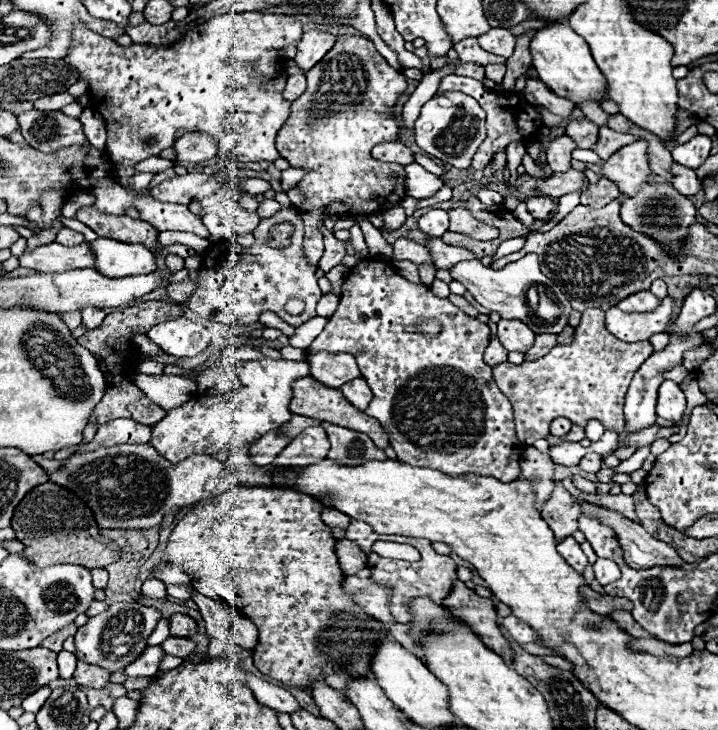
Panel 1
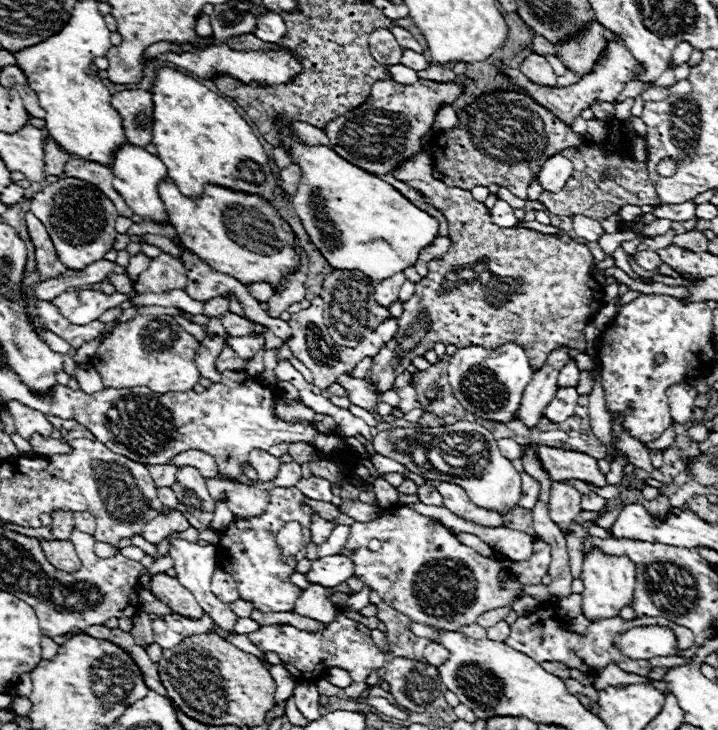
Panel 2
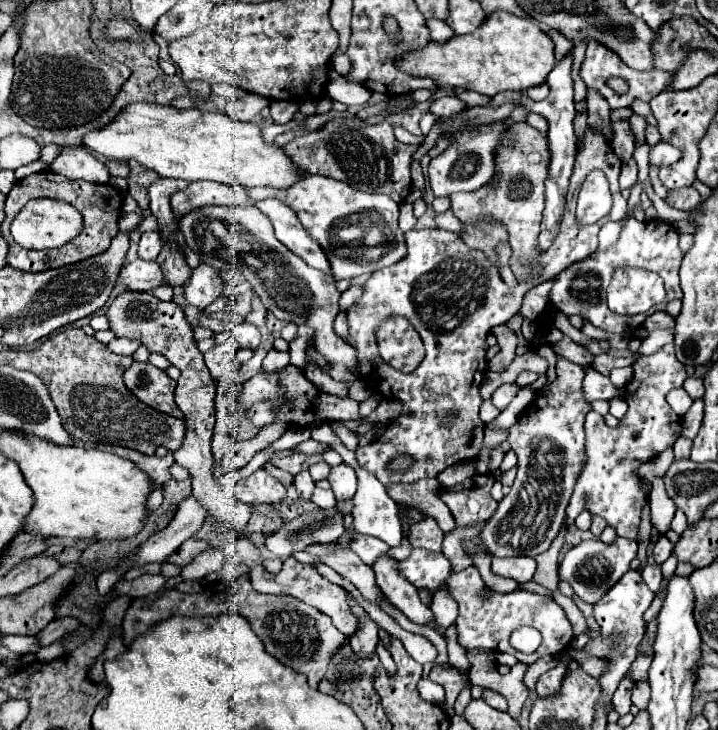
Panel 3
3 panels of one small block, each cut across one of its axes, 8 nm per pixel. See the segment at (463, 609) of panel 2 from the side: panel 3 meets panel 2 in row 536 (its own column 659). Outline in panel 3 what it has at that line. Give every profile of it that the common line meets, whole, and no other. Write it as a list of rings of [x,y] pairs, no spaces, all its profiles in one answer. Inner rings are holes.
[[[666,344],[658,352],[642,356],[634,362],[634,378],[626,390],[626,402],[630,402],[630,408],[616,428],[608,428],[600,414],[588,412],[586,416],[588,460],[574,488],[570,506],[566,510],[568,518],[576,520],[576,516],[582,510],[588,510],[590,514],[604,518],[612,528],[616,528],[618,536],[640,542],[638,528],[642,520],[646,492],[642,490],[642,480],[636,472],[640,464],[654,460],[664,450],[673,447],[678,438],[674,435],[670,424],[676,422],[680,416],[666,402],[666,394],[674,388],[672,382],[684,382],[686,378],[688,376],[684,366],[678,364],[674,356],[674,344]]]

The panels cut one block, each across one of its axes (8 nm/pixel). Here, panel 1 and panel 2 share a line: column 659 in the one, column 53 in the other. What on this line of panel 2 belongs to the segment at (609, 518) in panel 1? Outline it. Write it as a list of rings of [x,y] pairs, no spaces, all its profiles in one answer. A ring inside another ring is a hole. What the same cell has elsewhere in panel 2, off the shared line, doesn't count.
[[[40,540],[40,546],[52,566],[64,572],[74,572],[80,568],[80,558],[70,540]]]

